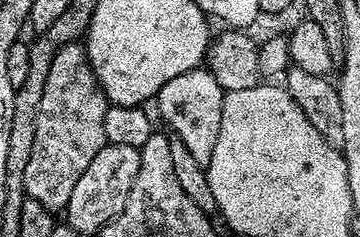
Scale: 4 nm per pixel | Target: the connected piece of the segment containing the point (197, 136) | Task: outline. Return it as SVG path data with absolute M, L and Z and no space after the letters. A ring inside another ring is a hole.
M197 69L182 73L182 77L174 77L174 81L166 81L156 95L155 106L160 106L166 122L172 126L171 134L190 149L194 161L205 169L210 165L210 157L214 153L214 144L218 141L218 133L222 129L222 109L226 92L214 81L214 77L206 69Z

